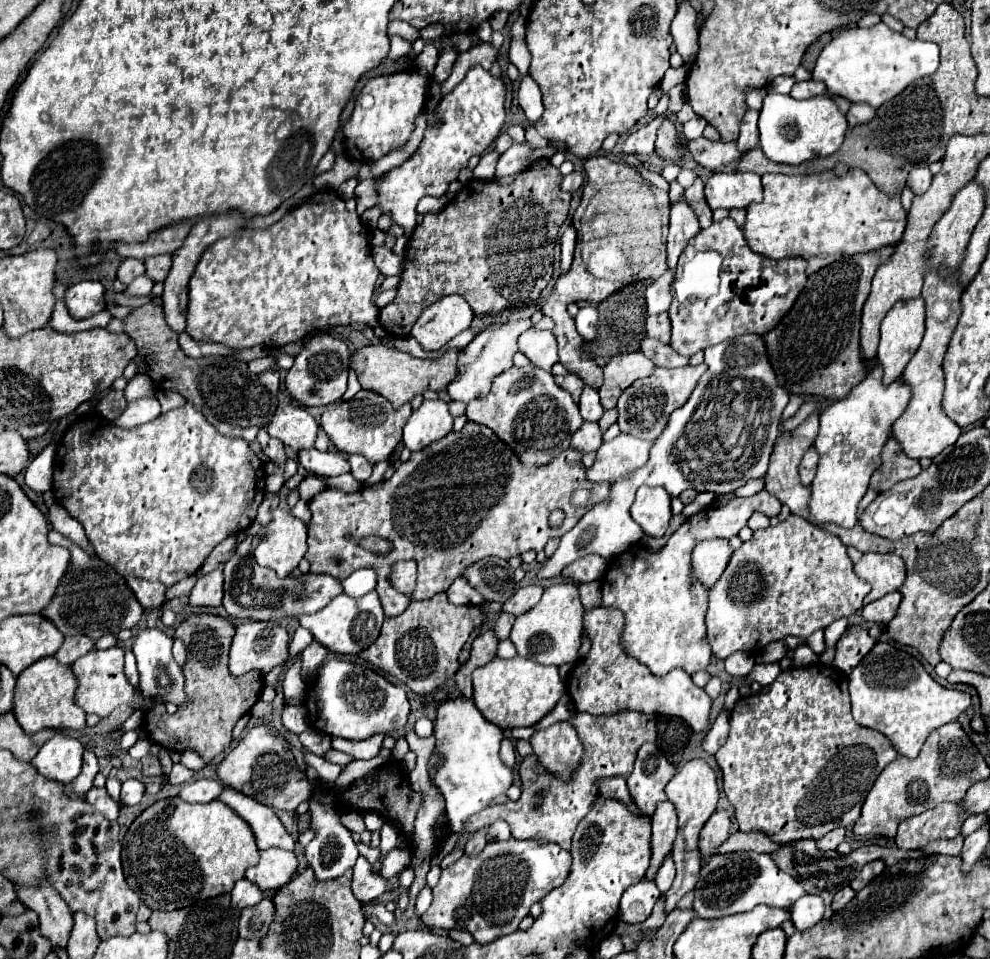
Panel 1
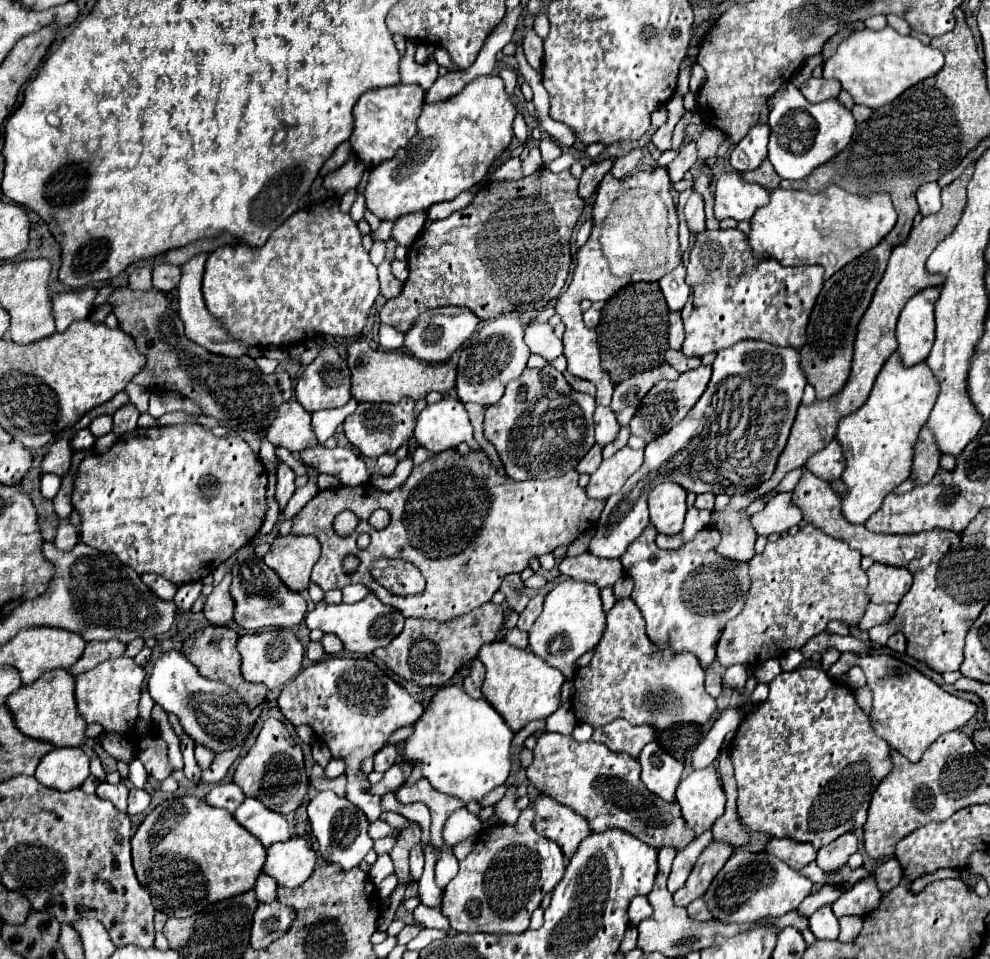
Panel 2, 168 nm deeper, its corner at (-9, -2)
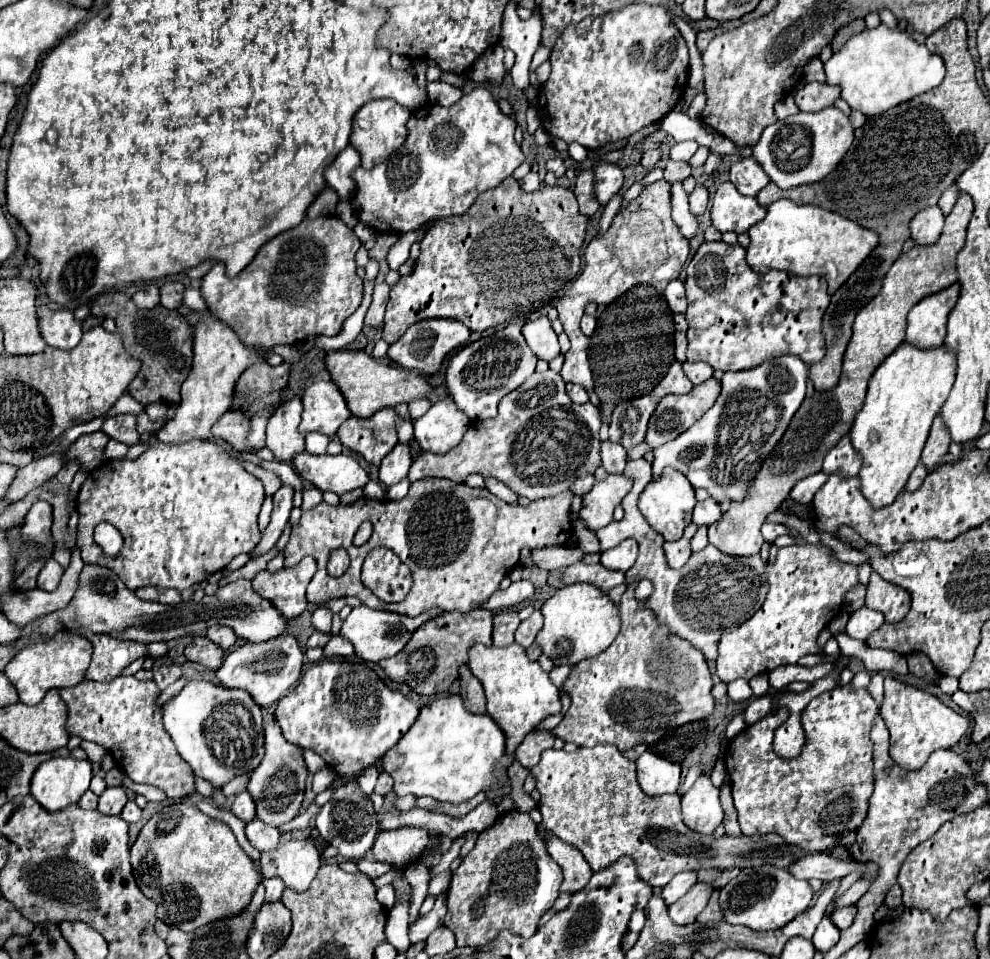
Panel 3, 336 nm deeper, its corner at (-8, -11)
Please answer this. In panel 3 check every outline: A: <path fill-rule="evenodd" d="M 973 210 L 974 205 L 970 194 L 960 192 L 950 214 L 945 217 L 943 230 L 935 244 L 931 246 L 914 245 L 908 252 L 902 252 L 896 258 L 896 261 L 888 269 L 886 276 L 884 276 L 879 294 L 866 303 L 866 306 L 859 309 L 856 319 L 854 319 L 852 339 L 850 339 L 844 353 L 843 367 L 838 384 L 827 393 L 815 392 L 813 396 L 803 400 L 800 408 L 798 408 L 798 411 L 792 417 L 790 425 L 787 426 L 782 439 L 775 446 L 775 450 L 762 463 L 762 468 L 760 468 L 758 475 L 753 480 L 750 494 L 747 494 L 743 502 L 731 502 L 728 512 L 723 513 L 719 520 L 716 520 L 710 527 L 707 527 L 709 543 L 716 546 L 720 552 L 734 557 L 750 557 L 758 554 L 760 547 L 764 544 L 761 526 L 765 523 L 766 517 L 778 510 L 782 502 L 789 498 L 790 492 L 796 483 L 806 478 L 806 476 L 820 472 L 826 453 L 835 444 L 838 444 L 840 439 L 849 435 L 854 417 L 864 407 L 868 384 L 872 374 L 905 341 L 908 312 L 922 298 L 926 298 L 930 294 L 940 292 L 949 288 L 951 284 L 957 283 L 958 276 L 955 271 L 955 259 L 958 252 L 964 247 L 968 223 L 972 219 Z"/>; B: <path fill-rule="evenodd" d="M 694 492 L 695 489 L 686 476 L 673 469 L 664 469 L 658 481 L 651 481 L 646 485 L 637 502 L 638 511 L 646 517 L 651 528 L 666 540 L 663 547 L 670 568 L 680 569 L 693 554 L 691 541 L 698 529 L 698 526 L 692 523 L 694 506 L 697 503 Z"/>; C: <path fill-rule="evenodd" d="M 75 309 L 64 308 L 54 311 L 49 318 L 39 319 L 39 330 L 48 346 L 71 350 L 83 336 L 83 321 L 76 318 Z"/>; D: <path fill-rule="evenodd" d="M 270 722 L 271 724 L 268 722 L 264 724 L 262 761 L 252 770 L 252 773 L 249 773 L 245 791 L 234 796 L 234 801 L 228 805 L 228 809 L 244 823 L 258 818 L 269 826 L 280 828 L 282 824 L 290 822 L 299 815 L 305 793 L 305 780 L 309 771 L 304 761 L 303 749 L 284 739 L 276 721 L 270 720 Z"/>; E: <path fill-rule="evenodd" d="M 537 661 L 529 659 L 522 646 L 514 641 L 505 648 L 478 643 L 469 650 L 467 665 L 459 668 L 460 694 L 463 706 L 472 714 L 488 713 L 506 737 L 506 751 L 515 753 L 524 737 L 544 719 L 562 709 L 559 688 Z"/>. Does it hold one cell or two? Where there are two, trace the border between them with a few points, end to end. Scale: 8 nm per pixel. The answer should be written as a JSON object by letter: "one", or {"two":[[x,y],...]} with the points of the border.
{"A":"one","B":{"two":[[691,523],[683,530],[679,538],[666,541]]},"C":"one","D":{"two":[[245,791],[253,800],[256,817]]},"E":{"two":[[467,664],[469,670],[483,688],[486,712]]}}

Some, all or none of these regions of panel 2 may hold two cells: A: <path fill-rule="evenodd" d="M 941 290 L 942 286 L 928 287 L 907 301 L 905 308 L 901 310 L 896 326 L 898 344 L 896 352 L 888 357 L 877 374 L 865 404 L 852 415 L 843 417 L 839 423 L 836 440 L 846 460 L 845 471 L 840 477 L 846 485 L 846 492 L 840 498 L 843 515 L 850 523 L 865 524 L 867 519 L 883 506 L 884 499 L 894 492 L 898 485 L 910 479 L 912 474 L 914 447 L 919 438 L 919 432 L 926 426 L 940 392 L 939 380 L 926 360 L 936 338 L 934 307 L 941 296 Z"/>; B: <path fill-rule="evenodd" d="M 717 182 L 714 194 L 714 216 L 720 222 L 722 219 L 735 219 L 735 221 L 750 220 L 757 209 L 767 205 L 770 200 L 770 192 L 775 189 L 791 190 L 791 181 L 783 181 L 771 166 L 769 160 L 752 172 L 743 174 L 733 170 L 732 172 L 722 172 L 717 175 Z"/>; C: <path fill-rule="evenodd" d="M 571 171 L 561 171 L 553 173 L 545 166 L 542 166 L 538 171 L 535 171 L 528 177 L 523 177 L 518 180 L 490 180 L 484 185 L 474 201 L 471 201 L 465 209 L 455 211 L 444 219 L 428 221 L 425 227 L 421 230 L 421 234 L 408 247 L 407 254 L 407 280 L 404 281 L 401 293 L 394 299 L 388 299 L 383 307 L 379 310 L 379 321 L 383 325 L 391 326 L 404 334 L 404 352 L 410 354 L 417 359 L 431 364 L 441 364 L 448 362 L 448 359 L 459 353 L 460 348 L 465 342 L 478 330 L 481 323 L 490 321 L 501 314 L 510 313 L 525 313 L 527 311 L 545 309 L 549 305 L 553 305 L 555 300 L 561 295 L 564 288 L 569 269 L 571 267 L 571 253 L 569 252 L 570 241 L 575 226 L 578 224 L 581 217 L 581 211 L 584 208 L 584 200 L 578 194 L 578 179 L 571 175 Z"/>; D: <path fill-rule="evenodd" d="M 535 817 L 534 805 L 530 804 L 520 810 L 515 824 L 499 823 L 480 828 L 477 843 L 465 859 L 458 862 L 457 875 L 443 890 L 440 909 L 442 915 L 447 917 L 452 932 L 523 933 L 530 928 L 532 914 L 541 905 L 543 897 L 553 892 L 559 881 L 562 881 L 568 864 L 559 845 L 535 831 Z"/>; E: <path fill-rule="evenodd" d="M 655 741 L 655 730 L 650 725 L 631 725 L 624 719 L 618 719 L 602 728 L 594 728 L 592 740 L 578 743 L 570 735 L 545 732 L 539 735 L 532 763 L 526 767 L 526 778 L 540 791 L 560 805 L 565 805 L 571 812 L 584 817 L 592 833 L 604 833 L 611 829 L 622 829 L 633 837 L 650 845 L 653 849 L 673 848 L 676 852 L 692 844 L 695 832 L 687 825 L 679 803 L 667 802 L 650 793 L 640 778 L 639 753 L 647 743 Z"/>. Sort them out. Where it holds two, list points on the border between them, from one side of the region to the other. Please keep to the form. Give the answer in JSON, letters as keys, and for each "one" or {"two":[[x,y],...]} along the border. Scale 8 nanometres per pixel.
{"A":{"two":[[896,352],[905,365],[925,360]]},"B":{"two":[[742,174],[746,180],[760,184],[769,192]]},"C":{"two":[[481,322],[466,306],[438,306],[421,312],[404,334]]},"D":"one","E":{"two":[[591,740],[601,742],[615,751],[624,751],[637,758]]}}

